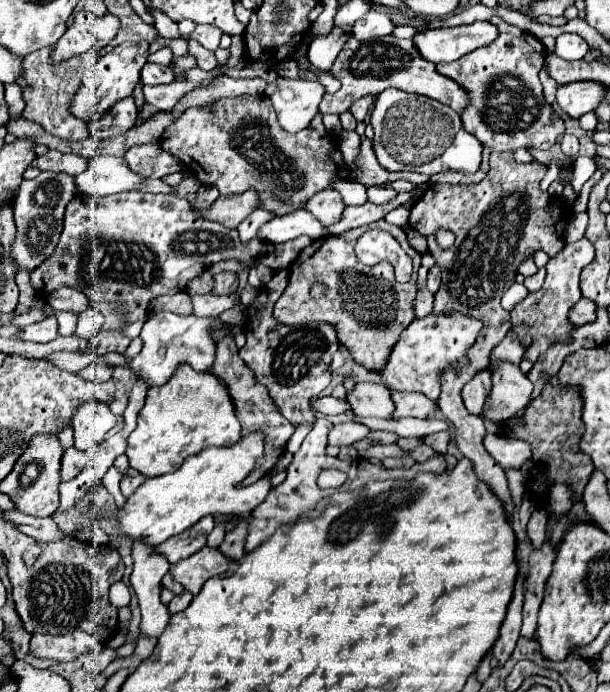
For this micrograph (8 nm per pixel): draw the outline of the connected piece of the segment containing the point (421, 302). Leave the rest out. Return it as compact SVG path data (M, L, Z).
M420 266L418 270L417 276L417 296L414 302L414 314L420 318L420 316L426 316L428 312L432 312L432 302L434 302L434 298L432 298L432 294L428 292L428 288L426 288L426 267Z

